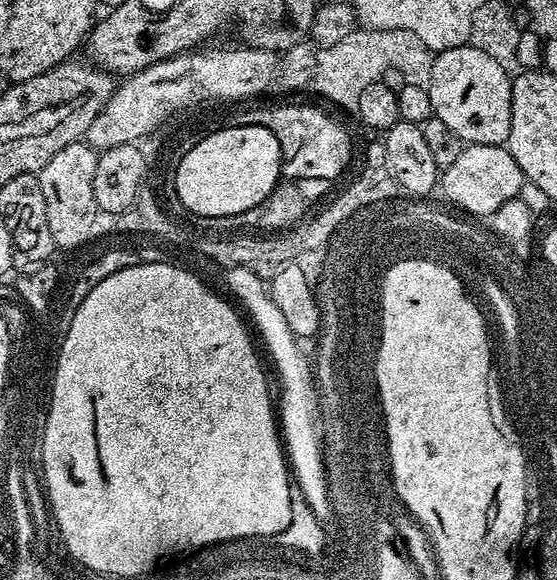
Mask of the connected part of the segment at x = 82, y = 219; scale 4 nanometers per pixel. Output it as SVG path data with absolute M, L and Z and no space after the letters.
M83 140L62 147L38 176L42 183L42 199L46 199L46 219L50 219L50 235L54 235L57 250L72 249L92 233L98 210L94 199L94 171L98 153Z

